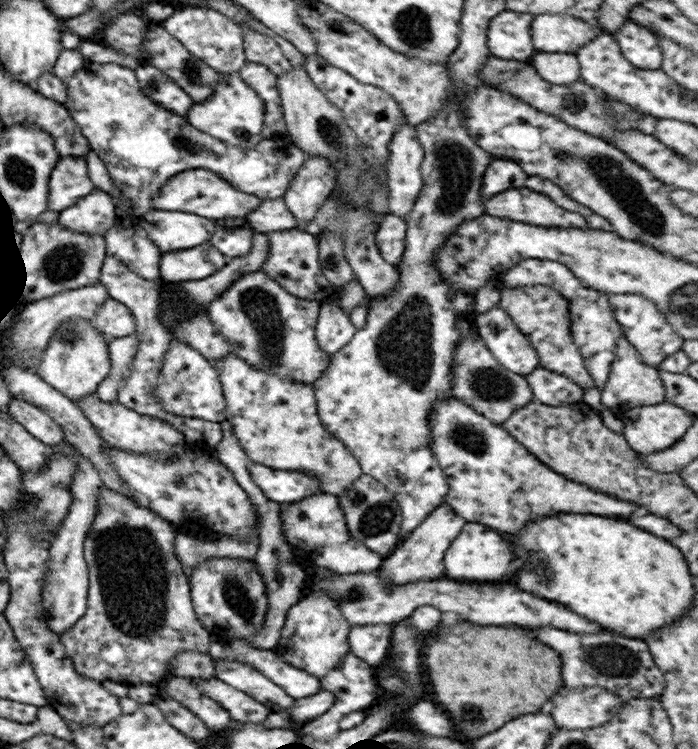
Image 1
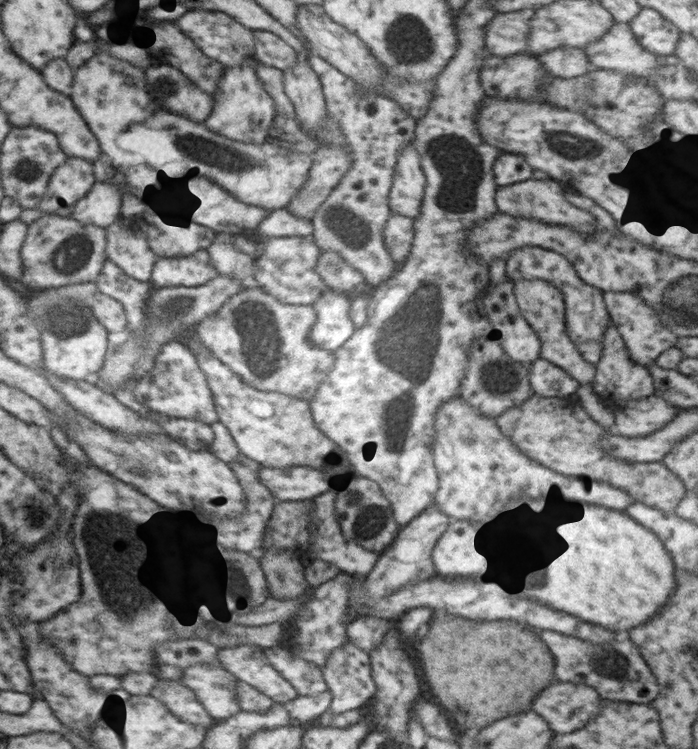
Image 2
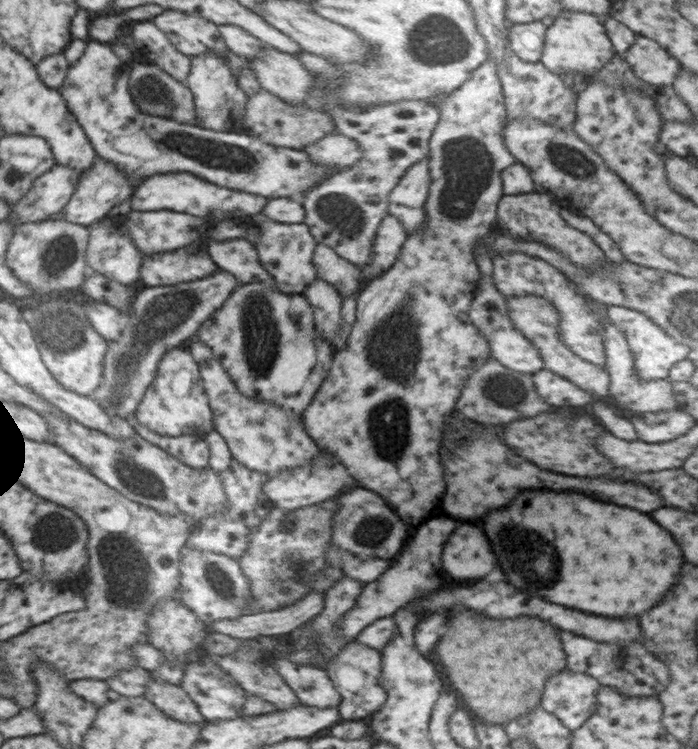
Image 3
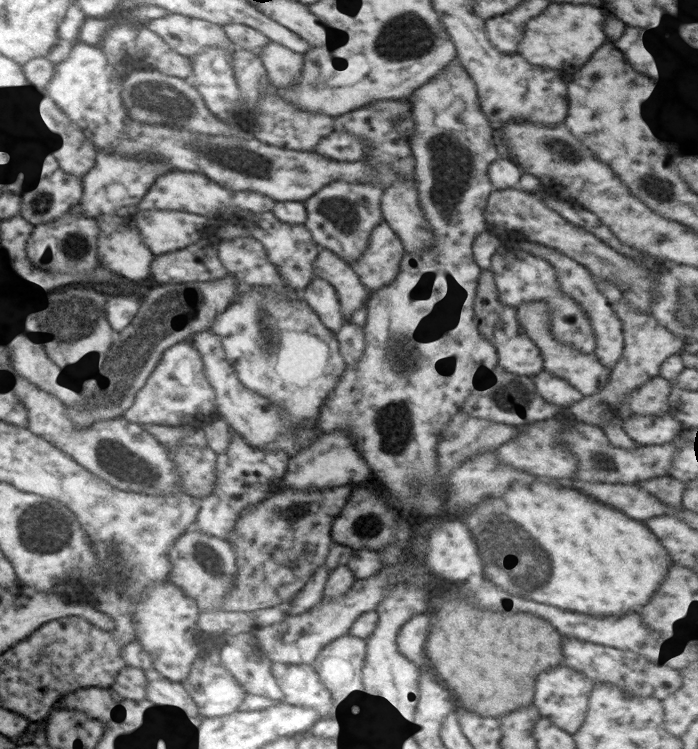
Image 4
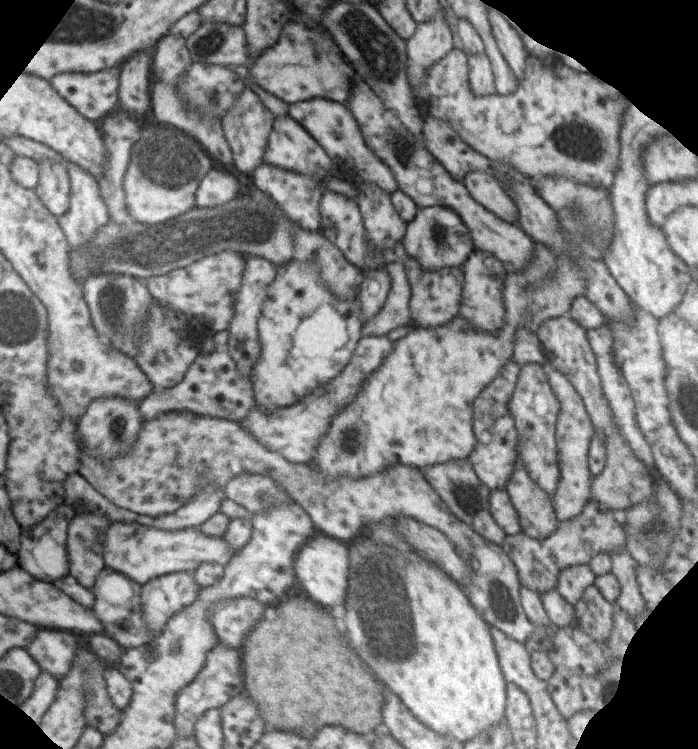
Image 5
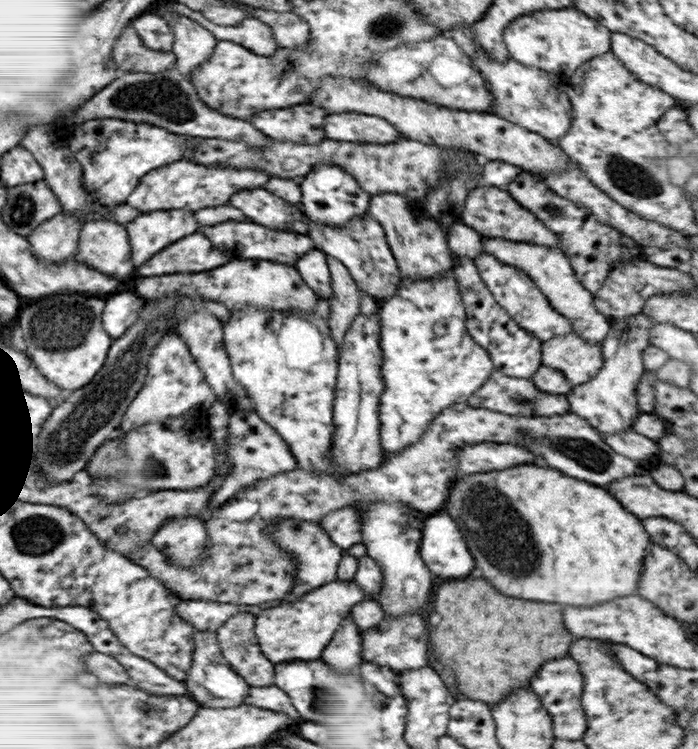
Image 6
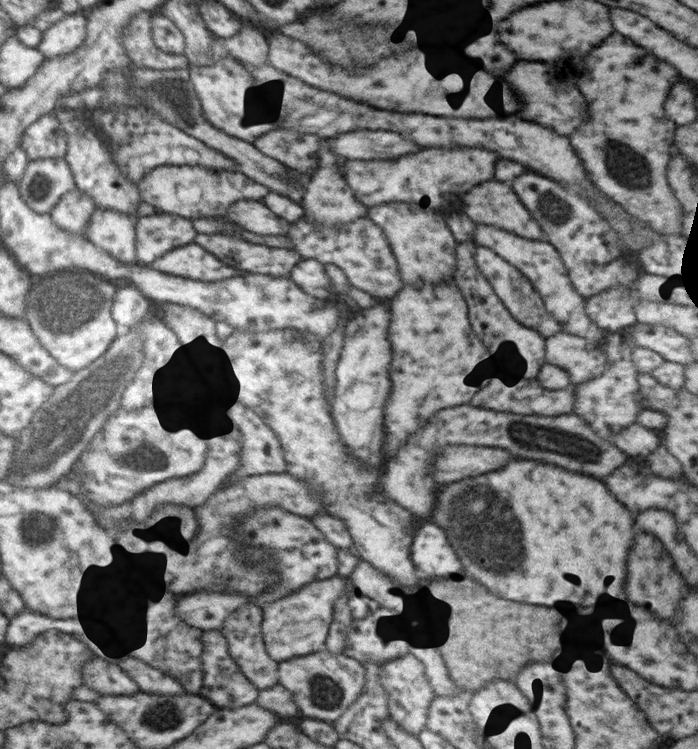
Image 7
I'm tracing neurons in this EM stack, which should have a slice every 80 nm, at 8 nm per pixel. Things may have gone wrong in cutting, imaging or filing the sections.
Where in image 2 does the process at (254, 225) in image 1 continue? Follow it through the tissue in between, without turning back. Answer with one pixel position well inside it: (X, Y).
(280, 223)

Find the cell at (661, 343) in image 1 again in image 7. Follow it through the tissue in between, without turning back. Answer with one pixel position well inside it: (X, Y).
(607, 404)

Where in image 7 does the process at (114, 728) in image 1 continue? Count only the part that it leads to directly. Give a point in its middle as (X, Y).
(159, 722)

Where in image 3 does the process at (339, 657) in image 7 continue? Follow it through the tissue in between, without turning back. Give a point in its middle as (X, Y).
(313, 686)

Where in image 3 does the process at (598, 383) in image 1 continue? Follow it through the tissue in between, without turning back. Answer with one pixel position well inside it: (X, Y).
(516, 274)

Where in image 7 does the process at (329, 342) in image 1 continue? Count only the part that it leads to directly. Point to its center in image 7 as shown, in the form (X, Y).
(309, 275)

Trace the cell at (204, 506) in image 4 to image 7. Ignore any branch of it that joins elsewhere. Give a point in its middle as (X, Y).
(262, 454)

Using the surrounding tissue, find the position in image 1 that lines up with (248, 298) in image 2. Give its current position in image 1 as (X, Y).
(257, 287)

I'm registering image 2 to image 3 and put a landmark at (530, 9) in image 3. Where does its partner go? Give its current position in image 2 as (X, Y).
(508, 0)

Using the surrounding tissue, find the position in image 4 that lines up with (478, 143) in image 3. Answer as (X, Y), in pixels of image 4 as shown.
(459, 138)

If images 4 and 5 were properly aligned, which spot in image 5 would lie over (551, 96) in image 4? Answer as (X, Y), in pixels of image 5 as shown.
(669, 284)

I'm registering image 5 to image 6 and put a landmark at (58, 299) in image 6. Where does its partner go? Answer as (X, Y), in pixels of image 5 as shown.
(183, 134)

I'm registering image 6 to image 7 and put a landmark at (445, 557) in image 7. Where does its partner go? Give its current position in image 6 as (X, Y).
(452, 553)

